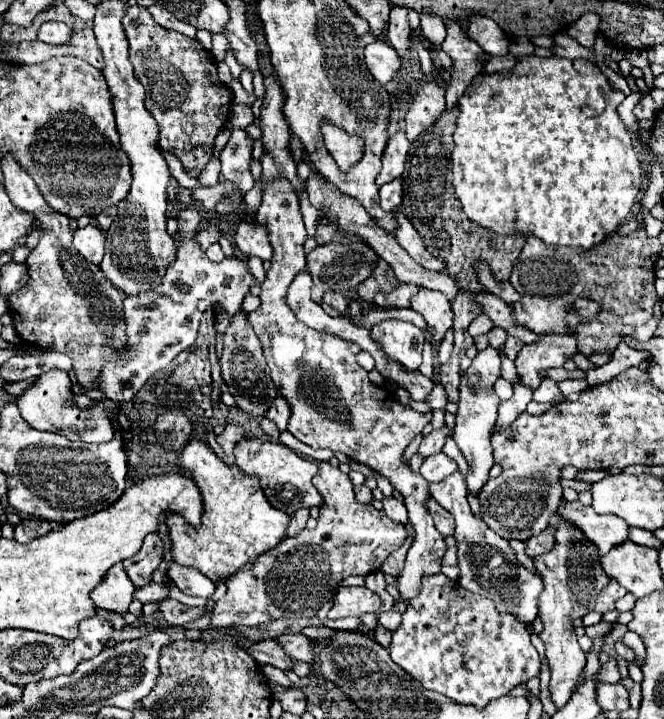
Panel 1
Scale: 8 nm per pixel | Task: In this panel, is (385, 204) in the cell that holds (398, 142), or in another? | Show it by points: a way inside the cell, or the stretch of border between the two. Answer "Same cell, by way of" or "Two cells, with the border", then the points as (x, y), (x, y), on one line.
Two cells, with the border (379, 187), (382, 187), (384, 184), (387, 184), (392, 180), (401, 179)

